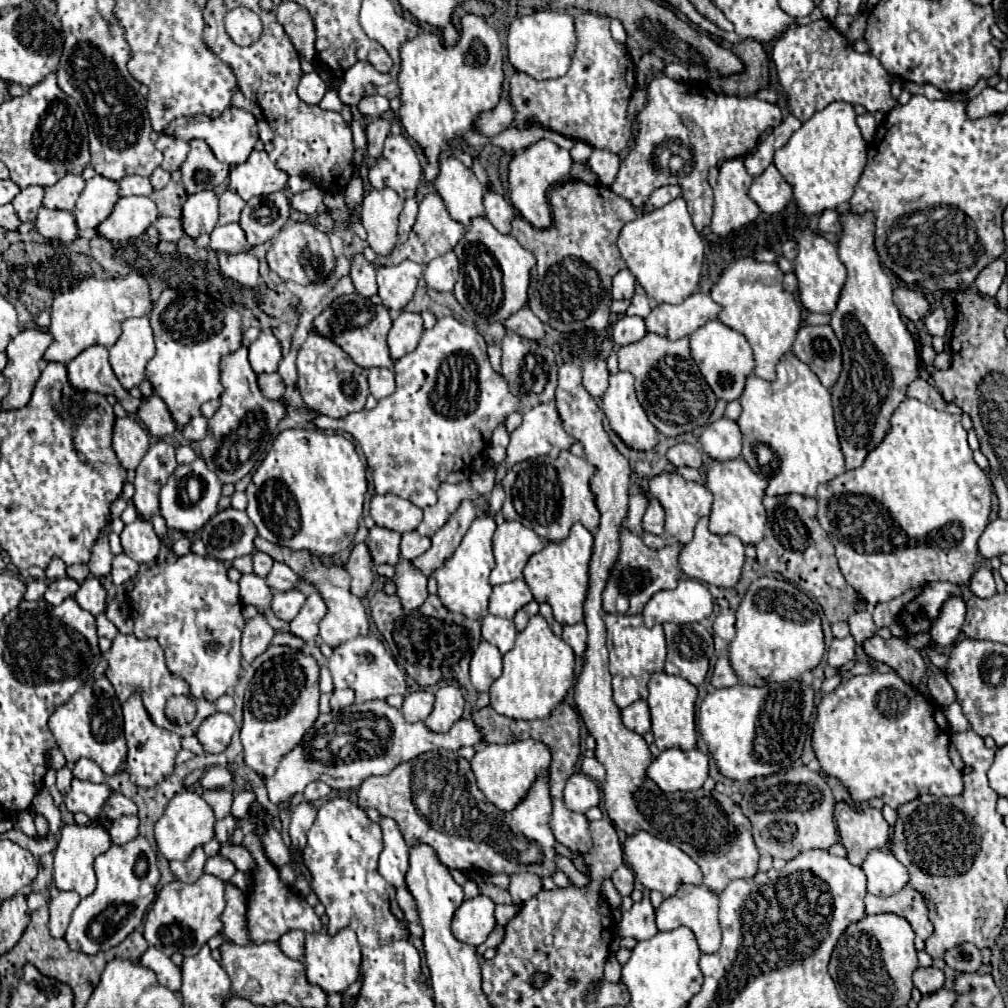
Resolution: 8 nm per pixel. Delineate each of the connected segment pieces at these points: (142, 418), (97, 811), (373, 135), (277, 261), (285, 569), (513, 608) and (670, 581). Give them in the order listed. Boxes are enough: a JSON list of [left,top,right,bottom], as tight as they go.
[[135,394,177,438],[65,778,109,818],[367,118,391,158],[267,222,335,284],[265,562,299,592],[489,580,533,618],[603,530,681,614]]

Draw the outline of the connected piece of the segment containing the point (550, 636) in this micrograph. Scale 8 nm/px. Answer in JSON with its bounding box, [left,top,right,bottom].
[489,614,573,718]

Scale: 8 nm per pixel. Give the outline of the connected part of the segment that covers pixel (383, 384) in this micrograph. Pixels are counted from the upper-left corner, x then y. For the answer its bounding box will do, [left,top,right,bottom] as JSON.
[367,368,395,400]

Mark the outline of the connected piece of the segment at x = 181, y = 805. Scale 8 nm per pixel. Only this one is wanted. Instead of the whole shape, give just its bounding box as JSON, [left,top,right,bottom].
[155,790,215,862]

